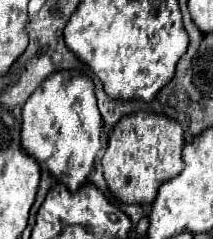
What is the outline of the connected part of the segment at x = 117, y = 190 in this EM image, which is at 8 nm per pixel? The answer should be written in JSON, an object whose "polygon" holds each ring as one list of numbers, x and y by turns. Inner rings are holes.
{"polygon":[[137,112,121,118,111,136,103,156,103,174,111,194,127,204,149,206,163,182,175,178,183,170,183,128,179,122,153,112]]}

